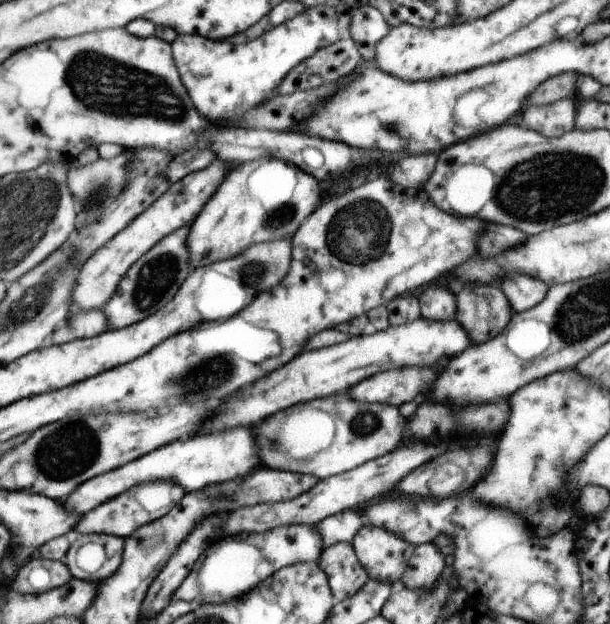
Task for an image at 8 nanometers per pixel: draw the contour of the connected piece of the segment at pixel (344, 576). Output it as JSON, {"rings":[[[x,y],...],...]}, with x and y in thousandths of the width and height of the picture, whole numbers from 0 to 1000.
{"rings":[[[577,870],[548,872],[531,880],[521,901],[528,915],[539,923],[551,965],[584,954],[605,931],[603,915],[592,904]]]}

